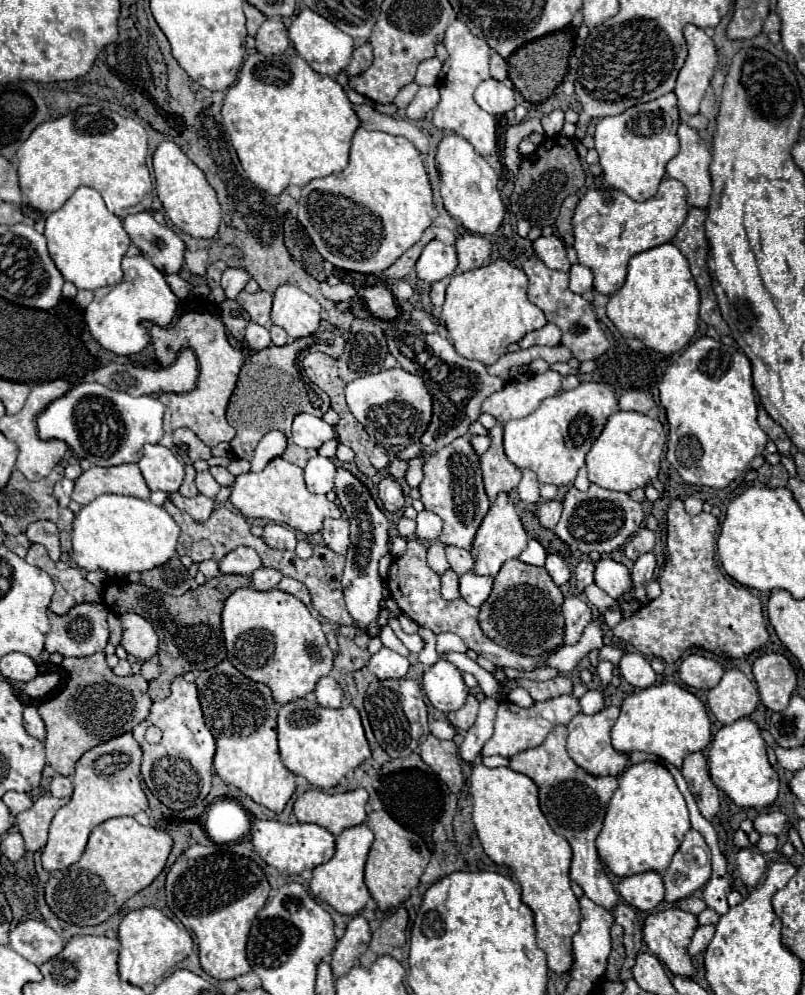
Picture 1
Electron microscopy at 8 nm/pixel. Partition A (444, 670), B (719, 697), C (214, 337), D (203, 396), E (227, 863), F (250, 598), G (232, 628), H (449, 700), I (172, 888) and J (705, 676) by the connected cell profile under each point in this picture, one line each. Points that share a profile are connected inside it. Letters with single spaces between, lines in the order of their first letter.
A H
B
C D
E I
F G
J

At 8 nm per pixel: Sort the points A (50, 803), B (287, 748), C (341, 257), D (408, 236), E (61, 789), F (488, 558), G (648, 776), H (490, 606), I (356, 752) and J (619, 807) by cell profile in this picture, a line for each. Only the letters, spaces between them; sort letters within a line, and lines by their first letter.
A
B I
C D
E
F
G J
H

